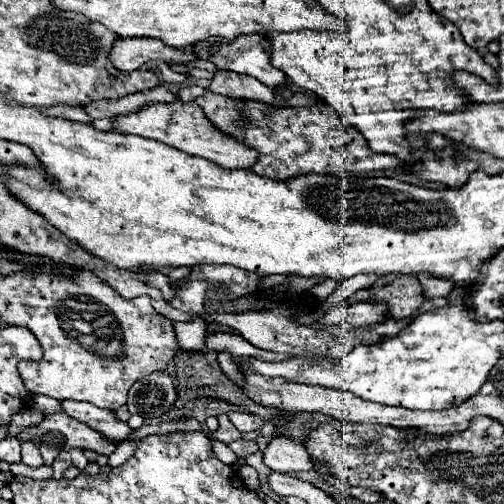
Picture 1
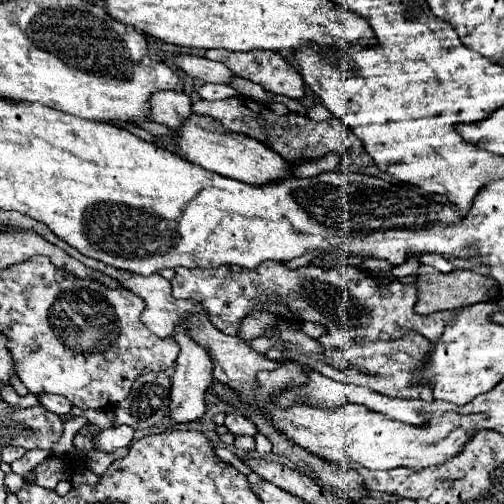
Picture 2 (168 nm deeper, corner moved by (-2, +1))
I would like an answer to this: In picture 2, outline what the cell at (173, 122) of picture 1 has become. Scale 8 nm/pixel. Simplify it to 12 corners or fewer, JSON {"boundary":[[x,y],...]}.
{"boundary":[[192,113],[156,145],[244,183],[290,175],[264,143]]}

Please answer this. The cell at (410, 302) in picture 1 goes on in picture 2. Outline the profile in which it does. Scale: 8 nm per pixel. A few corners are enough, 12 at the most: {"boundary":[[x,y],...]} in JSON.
{"boundary":[[420,265],[420,315],[498,299],[500,285],[472,269]]}

